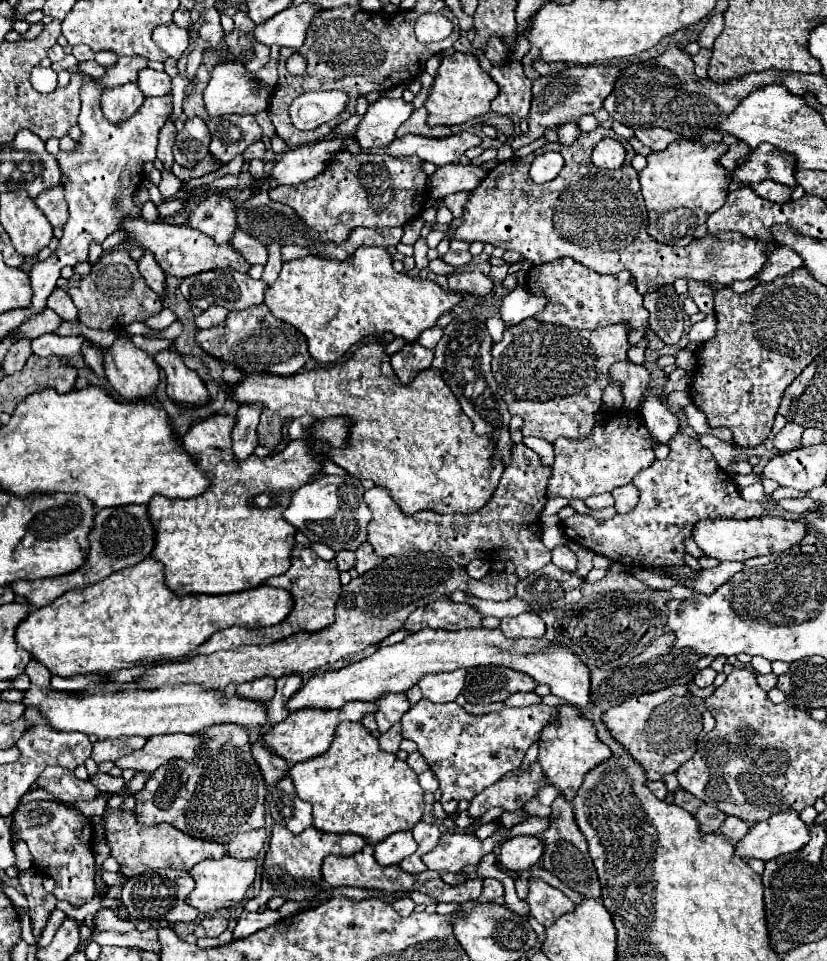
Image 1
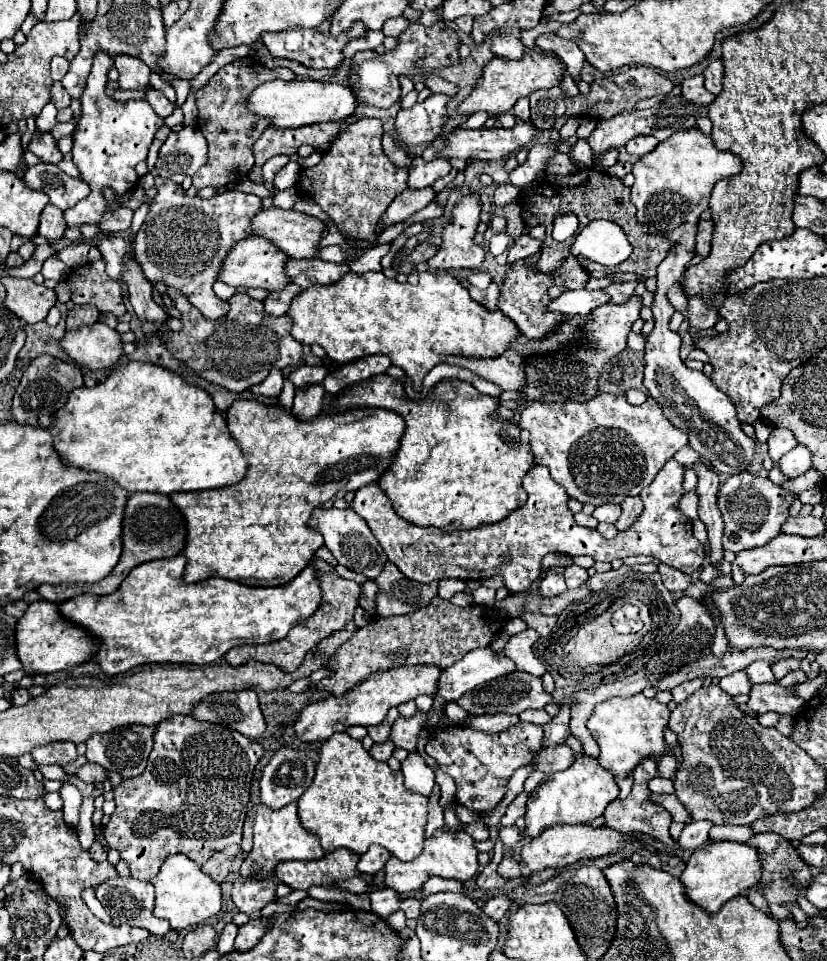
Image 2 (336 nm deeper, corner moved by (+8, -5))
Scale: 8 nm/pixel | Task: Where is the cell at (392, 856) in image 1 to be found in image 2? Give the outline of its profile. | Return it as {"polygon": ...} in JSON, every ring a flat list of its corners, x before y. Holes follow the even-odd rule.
{"polygon":[[372,846,366,854,360,856,360,862,358,862,358,870,360,872,366,872,366,874,376,874,378,870,384,868,384,864,388,862,392,854,388,850,384,850,382,846]]}

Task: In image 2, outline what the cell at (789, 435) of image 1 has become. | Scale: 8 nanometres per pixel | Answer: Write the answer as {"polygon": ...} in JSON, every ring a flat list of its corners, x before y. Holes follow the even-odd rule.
{"polygon":[[774,428,770,438,768,438,768,456,774,460,774,462,780,462,780,458,790,452,794,446,796,446,796,438,790,430,786,428]]}

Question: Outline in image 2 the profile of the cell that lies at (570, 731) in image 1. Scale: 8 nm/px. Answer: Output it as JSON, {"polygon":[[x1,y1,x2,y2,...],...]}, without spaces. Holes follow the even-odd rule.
{"polygon":[[582,752,580,756,576,756,574,764,568,770,548,776,536,790,532,790,524,816,526,832,528,836,534,838,542,830,556,824,586,824,592,818,600,816,606,810,606,806,612,800,616,800,616,796,618,796,618,784,612,778,612,774,608,774,608,770,604,770,596,762,596,758]]}

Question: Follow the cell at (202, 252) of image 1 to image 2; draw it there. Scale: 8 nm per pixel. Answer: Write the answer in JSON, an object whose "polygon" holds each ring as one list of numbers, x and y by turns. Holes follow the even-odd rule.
{"polygon":[[246,238,240,240,236,246,232,246,232,250,228,252,228,256,222,262,218,280,226,282,228,286,244,286,244,288,264,288,264,290,280,290,288,284,286,276,284,276,284,262,288,260,288,256,280,250,276,250,268,240,264,238]]}

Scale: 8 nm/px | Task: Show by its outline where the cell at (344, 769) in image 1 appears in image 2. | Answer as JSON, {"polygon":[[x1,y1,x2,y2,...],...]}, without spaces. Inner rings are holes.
{"polygon":[[346,732,332,734,320,748,320,760,316,764,314,782,308,790,298,798,298,816,302,826,316,834,320,846,326,852,334,852,336,848,348,848,356,854,364,854,372,844,384,846,392,856,400,860,414,860,424,846,424,826,428,814,428,798,416,794,404,786,402,772,390,770,386,762,376,762,364,748,360,740,350,738]]}

